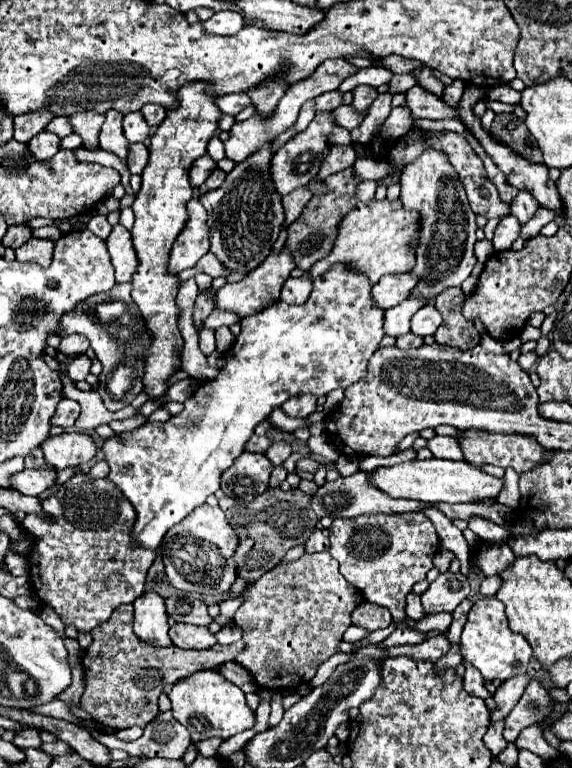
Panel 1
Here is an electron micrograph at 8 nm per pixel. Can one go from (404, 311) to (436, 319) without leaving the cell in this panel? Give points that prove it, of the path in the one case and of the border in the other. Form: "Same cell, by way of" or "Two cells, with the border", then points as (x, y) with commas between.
Two cells, with the border (411, 331), (412, 316), (414, 316), (416, 312), (419, 312), (420, 308), (423, 308), (424, 306), (426, 306), (426, 304), (429, 304), (430, 302)

